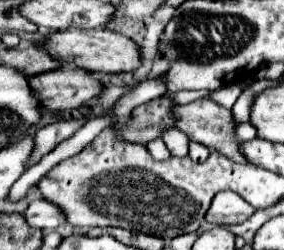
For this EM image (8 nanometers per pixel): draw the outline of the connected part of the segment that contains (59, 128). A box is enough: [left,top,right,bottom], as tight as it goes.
[29,118,87,166]

